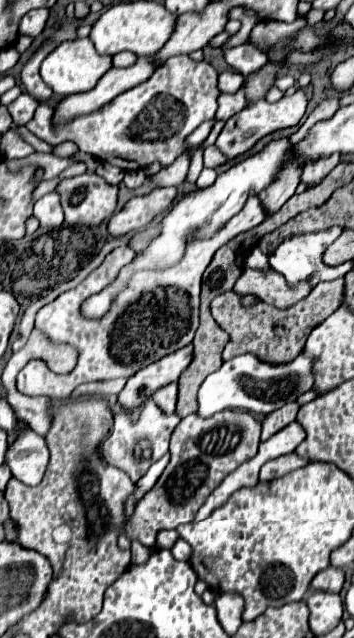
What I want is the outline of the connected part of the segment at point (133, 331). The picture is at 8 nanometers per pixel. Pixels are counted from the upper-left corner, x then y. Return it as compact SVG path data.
M251 196L245 208L229 220L223 230L219 230L209 240L189 240L189 250L185 250L185 258L169 270L161 272L137 272L127 290L123 290L113 302L109 314L105 314L99 322L85 320L79 314L81 302L99 290L103 290L115 276L123 264L129 264L135 252L127 246L115 248L107 254L103 264L95 268L79 286L63 292L53 302L45 304L35 318L35 328L41 330L51 344L69 344L77 348L79 360L77 366L69 374L51 372L43 360L33 358L17 376L17 390L23 394L45 394L53 400L65 400L69 394L83 382L95 380L111 380L111 378L129 378L137 370L161 360L165 354L179 350L193 342L195 330L199 326L199 290L201 276L209 266L213 254L233 240L237 234L247 232L259 226L265 220L265 210L261 208L259 198Z

